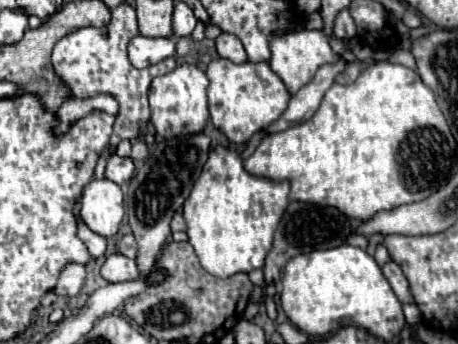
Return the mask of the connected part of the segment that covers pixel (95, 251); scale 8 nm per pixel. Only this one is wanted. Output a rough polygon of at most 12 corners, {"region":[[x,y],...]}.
{"region":[[78,206],[74,218],[78,238],[86,244],[92,258],[104,256],[106,238],[82,222]]}

